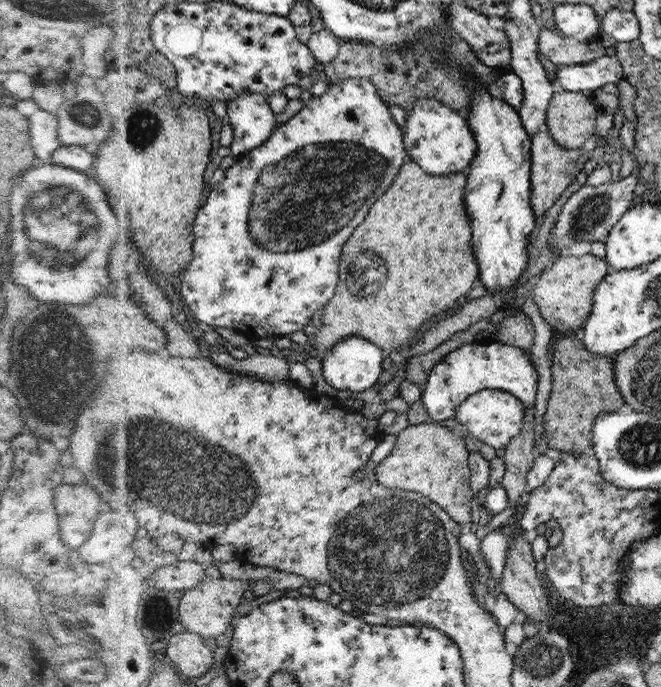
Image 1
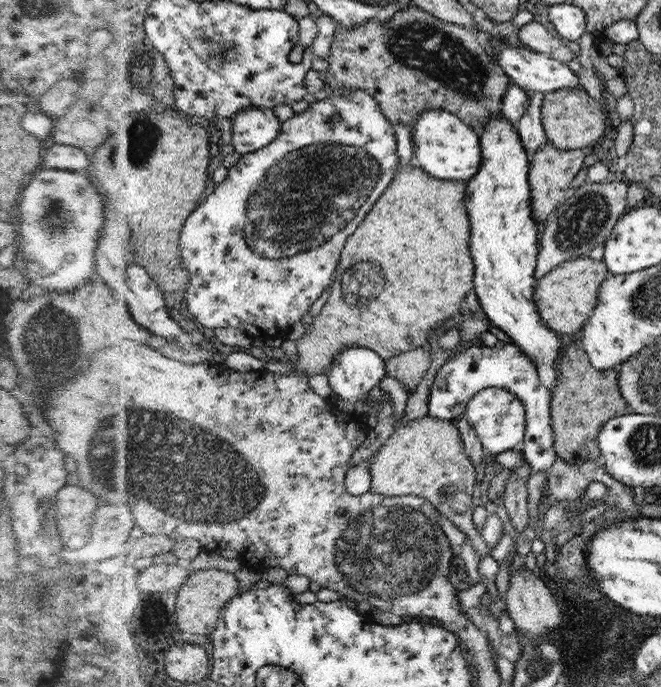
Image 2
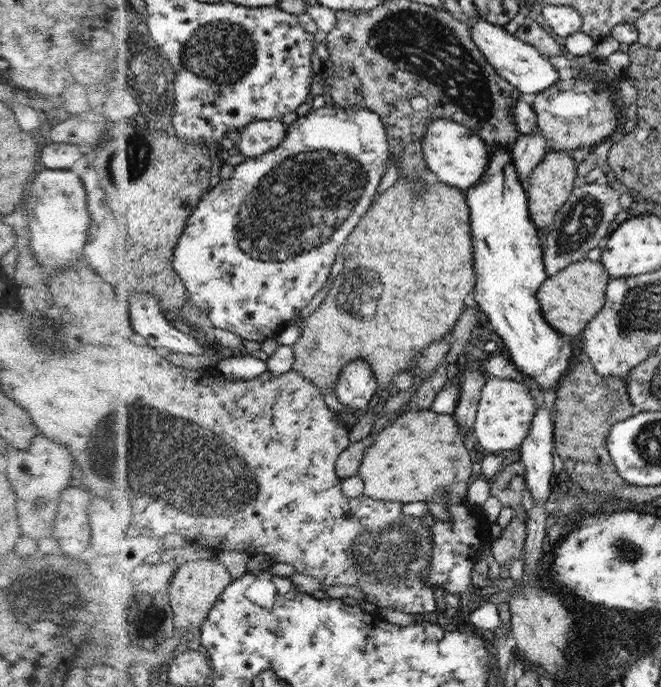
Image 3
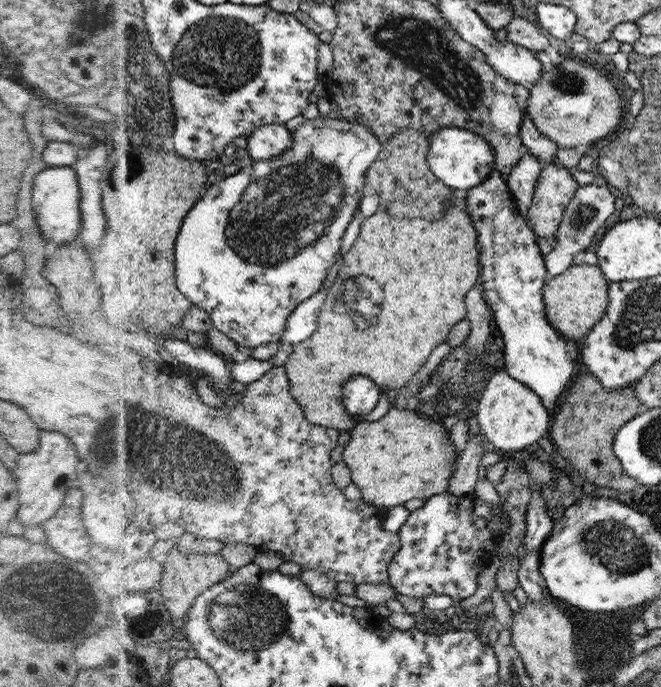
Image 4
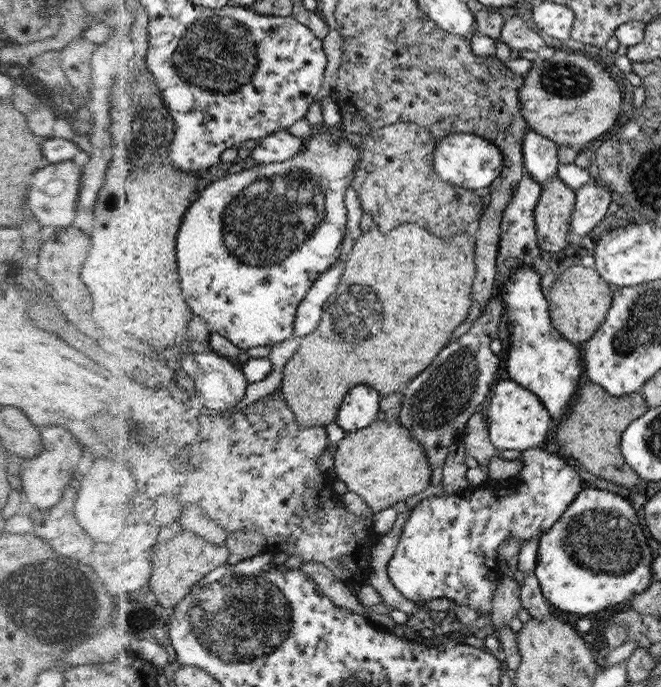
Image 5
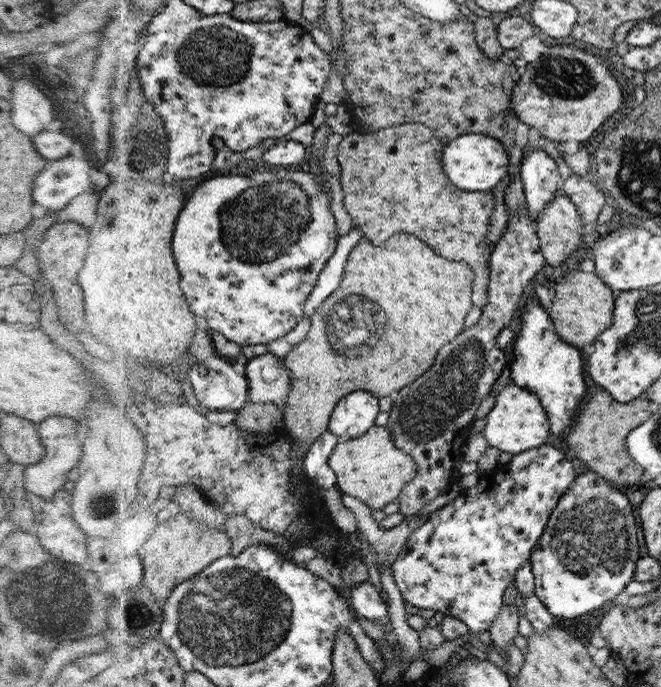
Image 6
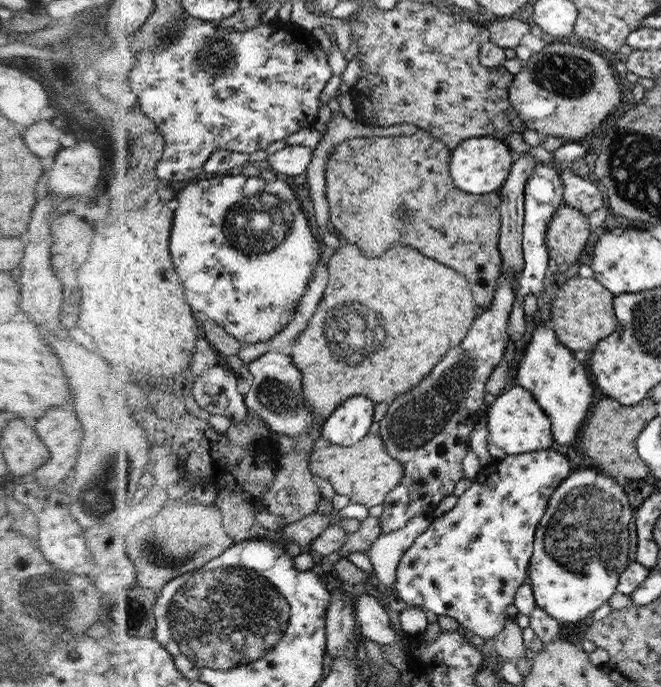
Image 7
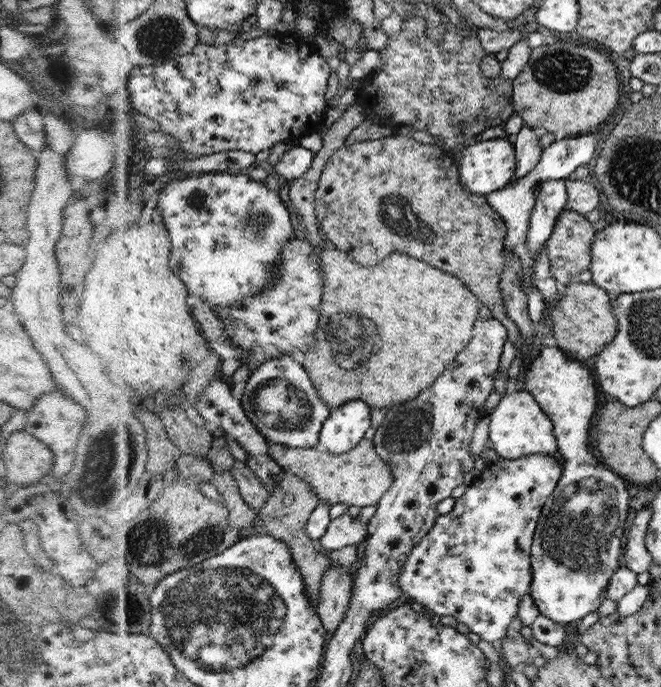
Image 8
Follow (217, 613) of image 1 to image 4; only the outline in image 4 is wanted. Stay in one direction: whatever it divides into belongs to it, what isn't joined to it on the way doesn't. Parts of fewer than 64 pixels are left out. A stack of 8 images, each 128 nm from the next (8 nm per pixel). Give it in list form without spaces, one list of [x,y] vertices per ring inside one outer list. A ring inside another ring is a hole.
[[[176,546],[169,552],[165,564],[166,571],[164,571],[164,578],[160,585],[162,595],[166,598],[168,611],[185,621],[192,616],[192,610],[198,604],[198,598],[212,586],[230,578],[232,574],[230,563],[222,553],[219,555],[213,555],[211,552],[206,552],[203,555],[185,554]]]

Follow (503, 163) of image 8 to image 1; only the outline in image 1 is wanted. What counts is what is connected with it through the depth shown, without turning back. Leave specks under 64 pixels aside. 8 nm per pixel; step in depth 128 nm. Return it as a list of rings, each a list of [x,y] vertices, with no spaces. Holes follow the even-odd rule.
[[[420,98],[406,116],[404,142],[409,160],[416,162],[428,174],[446,175],[467,172],[478,153],[478,143],[466,118],[444,103]]]

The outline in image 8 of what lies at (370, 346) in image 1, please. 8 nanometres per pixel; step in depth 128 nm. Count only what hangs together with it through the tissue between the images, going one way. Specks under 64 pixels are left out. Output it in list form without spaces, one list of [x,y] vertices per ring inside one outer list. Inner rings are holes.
[[[352,401],[334,409],[331,417],[325,422],[318,449],[330,450],[334,454],[346,454],[354,450],[365,438],[366,430],[370,428],[370,406],[366,402]]]

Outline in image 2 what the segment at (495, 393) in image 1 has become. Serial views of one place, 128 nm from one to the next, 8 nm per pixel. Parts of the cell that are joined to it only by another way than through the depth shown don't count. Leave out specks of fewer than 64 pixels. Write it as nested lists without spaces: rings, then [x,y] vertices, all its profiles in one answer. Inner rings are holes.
[[[498,387],[482,389],[468,401],[464,414],[474,427],[483,449],[491,455],[519,448],[526,439],[526,407],[511,391]]]

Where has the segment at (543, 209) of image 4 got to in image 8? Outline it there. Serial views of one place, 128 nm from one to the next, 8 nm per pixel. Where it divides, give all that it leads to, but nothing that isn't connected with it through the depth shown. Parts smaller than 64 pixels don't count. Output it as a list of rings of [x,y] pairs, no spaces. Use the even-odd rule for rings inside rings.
[[[567,209],[562,211],[556,220],[552,235],[545,244],[548,258],[551,258],[551,273],[561,287],[579,281],[580,274],[591,266],[590,242],[592,242],[592,224],[579,211]]]

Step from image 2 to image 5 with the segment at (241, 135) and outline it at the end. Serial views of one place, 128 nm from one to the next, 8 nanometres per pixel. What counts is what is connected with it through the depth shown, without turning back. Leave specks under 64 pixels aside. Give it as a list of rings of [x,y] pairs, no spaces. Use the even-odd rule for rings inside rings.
[[[289,131],[276,133],[259,140],[260,144],[253,150],[252,157],[260,164],[289,162],[304,151],[306,139],[300,138]]]

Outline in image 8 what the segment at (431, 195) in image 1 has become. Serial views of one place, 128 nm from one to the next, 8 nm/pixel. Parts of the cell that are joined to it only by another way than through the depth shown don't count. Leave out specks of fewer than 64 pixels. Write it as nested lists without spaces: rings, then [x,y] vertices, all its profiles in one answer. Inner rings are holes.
[[[333,248],[324,250],[321,254],[323,270],[325,271],[325,295],[323,302],[323,317],[317,330],[317,346],[305,353],[304,366],[310,372],[313,381],[316,383],[322,398],[333,408],[344,406],[349,402],[364,400],[372,408],[389,408],[418,396],[434,384],[434,380],[447,370],[448,366],[455,360],[460,352],[471,342],[474,336],[475,322],[478,320],[478,299],[470,287],[455,275],[440,270],[422,259],[412,258],[411,255],[403,252],[395,252],[386,257],[379,265],[364,266],[355,261],[355,258],[348,254],[348,251]],[[285,468],[281,483],[271,493],[269,501],[260,512],[260,516],[265,520],[262,534],[275,536],[280,540],[286,541],[291,546],[295,561],[300,571],[304,572],[304,579],[307,580],[308,584],[308,593],[310,593],[312,601],[316,603],[316,607],[319,607],[321,604],[323,580],[326,577],[327,571],[335,565],[329,556],[323,557],[316,550],[314,539],[308,532],[311,516],[322,502],[323,500],[309,482],[306,482]]]

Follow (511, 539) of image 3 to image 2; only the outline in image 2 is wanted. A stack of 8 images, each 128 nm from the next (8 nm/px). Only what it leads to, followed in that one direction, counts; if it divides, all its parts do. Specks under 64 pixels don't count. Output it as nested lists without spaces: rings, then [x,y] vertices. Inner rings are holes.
[[[524,458],[524,464],[520,467],[509,468],[511,478],[505,486],[505,493],[503,494],[503,504],[506,508],[510,522],[514,526],[517,534],[520,536],[524,530],[529,527],[529,510],[528,510],[528,491],[527,480],[531,474],[531,466]]]

